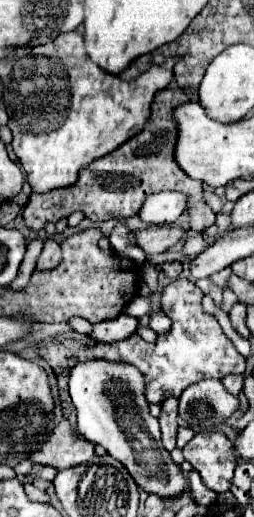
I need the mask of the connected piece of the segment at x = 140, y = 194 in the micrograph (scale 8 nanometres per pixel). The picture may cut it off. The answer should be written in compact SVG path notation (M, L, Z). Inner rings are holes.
M177 88L159 90L151 104L151 116L141 134L127 140L115 152L95 160L89 164L81 174L75 186L51 190L47 194L31 194L27 206L23 208L23 220L27 228L41 230L45 222L57 222L61 218L69 218L73 212L83 212L85 218L93 222L111 220L111 218L129 218L135 216L143 204L145 194L153 194L159 190L177 190L183 192L189 200L187 214L189 226L195 232L205 232L209 226L215 224L215 212L203 200L203 182L189 178L173 160L173 148L177 142L177 124L173 120L173 110L189 101L189 96Z

